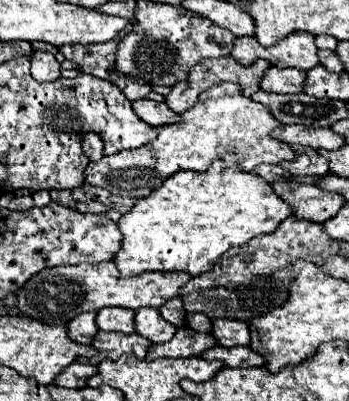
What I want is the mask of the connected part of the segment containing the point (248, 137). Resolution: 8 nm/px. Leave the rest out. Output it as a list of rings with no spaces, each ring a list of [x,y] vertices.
[[[221,83],[207,89],[195,107],[183,111],[179,123],[157,127],[159,137],[153,143],[89,163],[85,169],[85,183],[121,197],[145,197],[179,169],[205,171],[209,163],[225,151],[243,155],[245,169],[253,169],[261,163],[281,165],[293,159],[295,151],[291,145],[271,137],[273,129],[279,125],[281,123],[273,119],[273,113],[269,113],[267,107],[261,107],[261,103],[253,103],[251,97],[241,95],[241,87],[237,87],[237,83]]]

